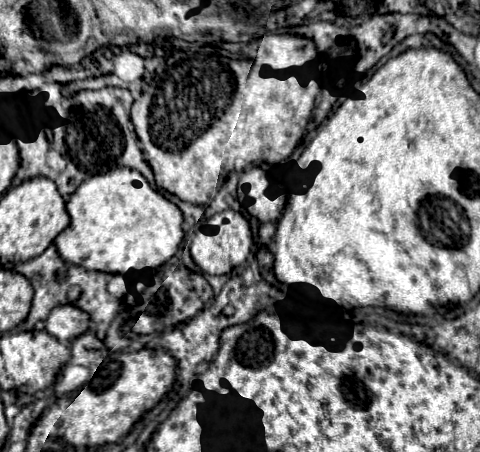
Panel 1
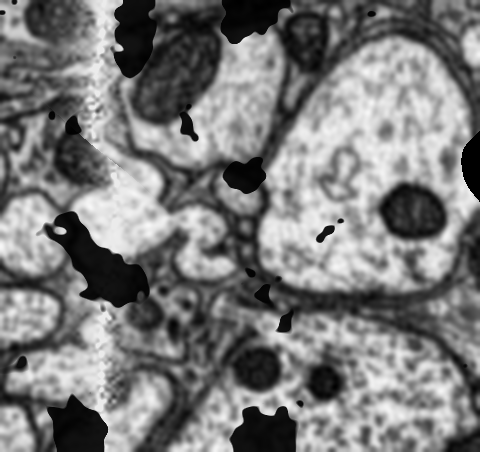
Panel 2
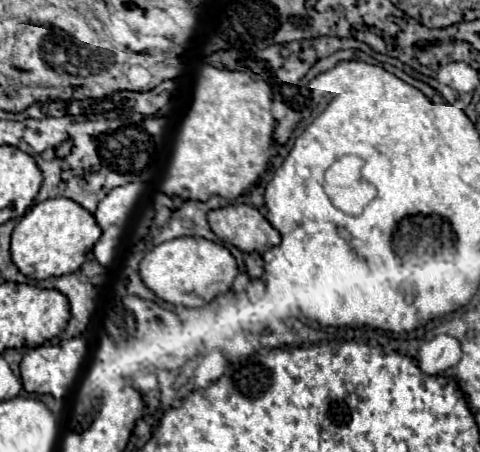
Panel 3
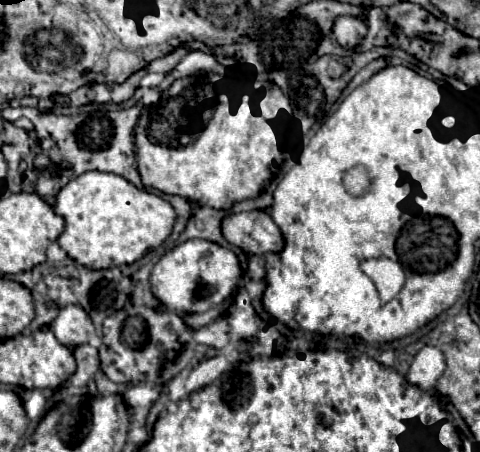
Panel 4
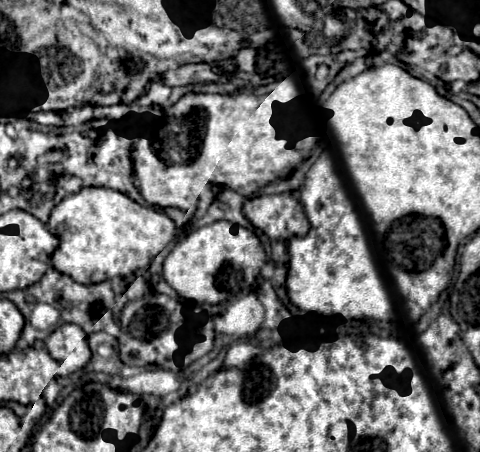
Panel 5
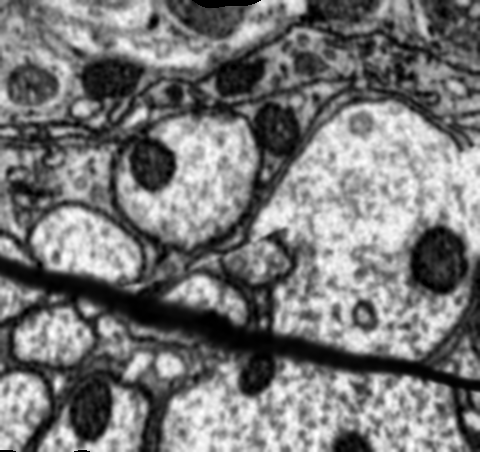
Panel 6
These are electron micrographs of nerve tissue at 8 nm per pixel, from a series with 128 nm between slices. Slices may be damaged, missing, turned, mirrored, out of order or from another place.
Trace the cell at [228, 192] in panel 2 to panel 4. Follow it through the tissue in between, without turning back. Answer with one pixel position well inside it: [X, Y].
[254, 233]

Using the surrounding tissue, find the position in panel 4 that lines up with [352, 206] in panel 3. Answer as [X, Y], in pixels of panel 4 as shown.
[358, 204]

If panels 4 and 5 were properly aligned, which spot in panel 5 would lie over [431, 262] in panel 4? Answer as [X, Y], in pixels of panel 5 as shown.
[416, 258]

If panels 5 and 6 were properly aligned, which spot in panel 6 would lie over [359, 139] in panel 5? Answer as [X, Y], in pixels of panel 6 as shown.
[353, 163]

